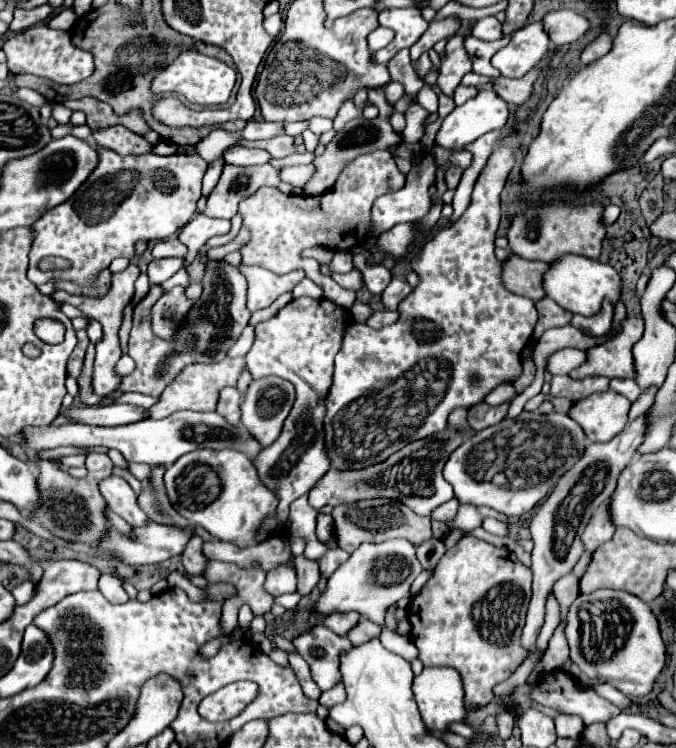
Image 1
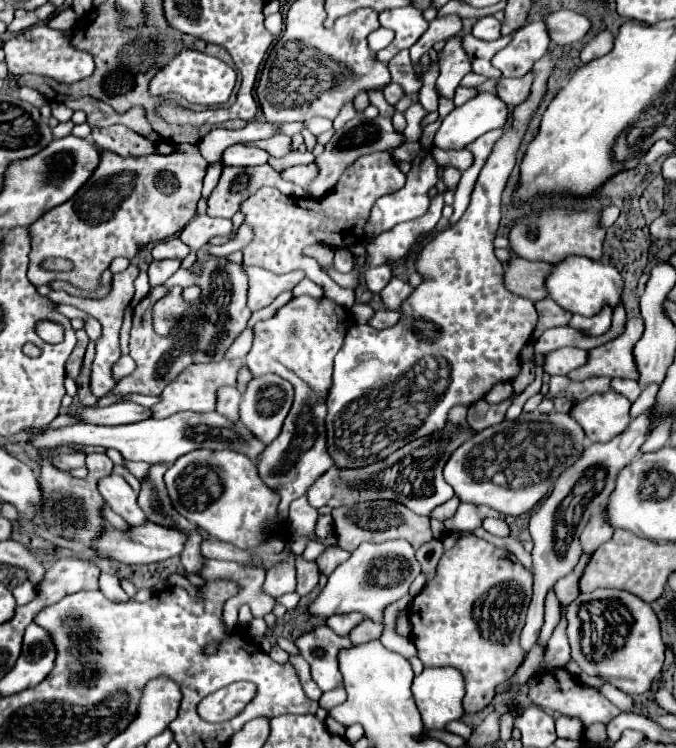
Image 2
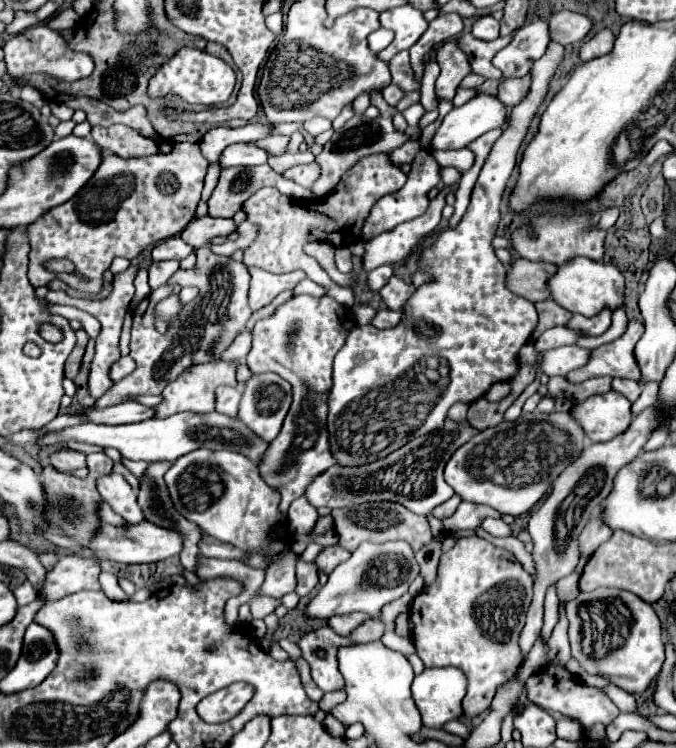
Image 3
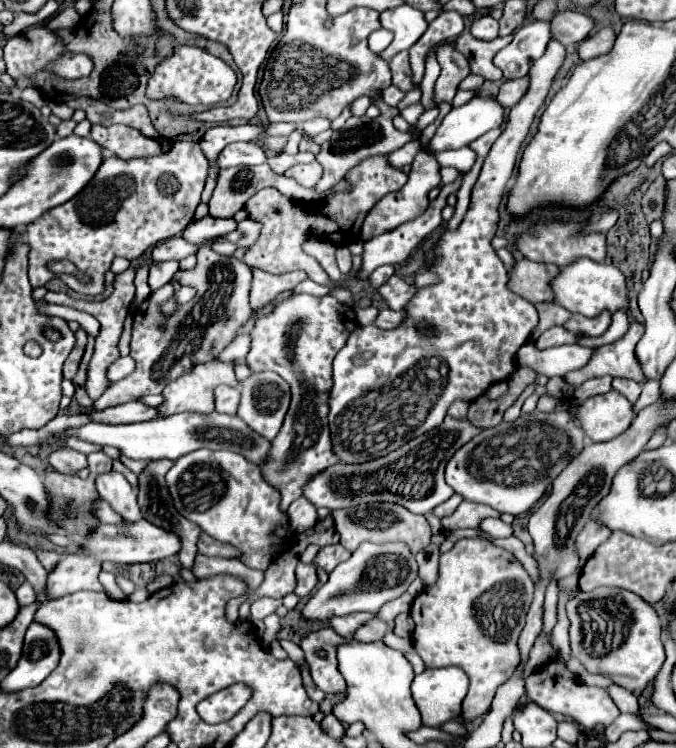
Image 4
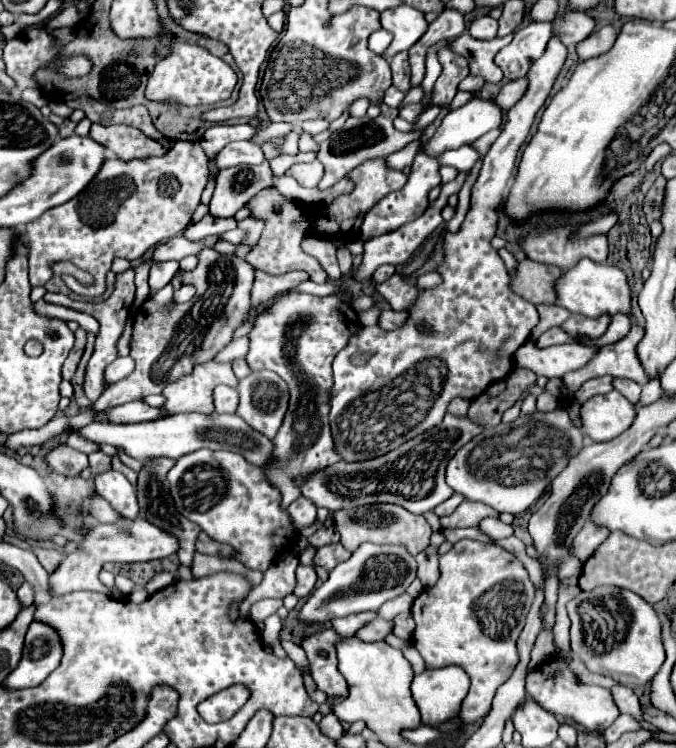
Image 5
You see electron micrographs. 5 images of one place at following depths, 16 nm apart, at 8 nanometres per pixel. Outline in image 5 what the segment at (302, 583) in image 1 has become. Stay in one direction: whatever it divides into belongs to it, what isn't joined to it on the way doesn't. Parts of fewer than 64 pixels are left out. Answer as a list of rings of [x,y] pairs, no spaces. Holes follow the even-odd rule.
[[[298,564],[298,570],[296,570],[296,590],[294,590],[294,594],[298,596],[298,598],[304,598],[304,596],[308,596],[312,590],[314,590],[314,586],[316,586],[316,582],[318,582],[318,576],[316,576],[316,570],[314,570],[314,566],[304,566],[304,564]]]

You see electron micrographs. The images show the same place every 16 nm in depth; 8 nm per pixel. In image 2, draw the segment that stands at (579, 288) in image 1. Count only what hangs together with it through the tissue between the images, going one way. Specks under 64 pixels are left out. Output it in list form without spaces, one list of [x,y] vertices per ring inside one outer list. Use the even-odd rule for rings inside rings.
[[[568,256],[568,260],[562,260],[560,264],[552,264],[552,272],[546,276],[546,290],[548,296],[562,306],[568,312],[582,314],[582,316],[594,316],[602,310],[604,302],[610,306],[616,306],[622,296],[622,276],[618,270],[610,264],[602,264],[598,260],[580,258],[580,256]]]

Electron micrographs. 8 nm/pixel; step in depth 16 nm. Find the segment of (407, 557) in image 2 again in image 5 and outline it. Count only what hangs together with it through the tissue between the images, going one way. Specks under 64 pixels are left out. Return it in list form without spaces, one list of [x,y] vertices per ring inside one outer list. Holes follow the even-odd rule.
[[[364,542],[358,550],[342,564],[338,564],[328,580],[322,582],[316,592],[308,598],[300,610],[304,622],[328,622],[332,618],[348,616],[354,612],[378,612],[380,606],[406,592],[410,582],[416,578],[416,560],[404,544],[370,544]]]

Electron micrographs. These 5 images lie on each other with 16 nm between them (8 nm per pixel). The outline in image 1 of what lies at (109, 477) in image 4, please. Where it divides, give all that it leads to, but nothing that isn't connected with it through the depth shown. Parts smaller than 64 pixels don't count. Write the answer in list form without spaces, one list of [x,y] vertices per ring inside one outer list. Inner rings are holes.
[[[110,476],[108,480],[100,482],[100,492],[106,498],[108,508],[114,514],[122,516],[132,528],[142,528],[150,524],[150,518],[138,506],[138,496],[134,494],[134,490],[128,486],[126,480],[118,476]]]

